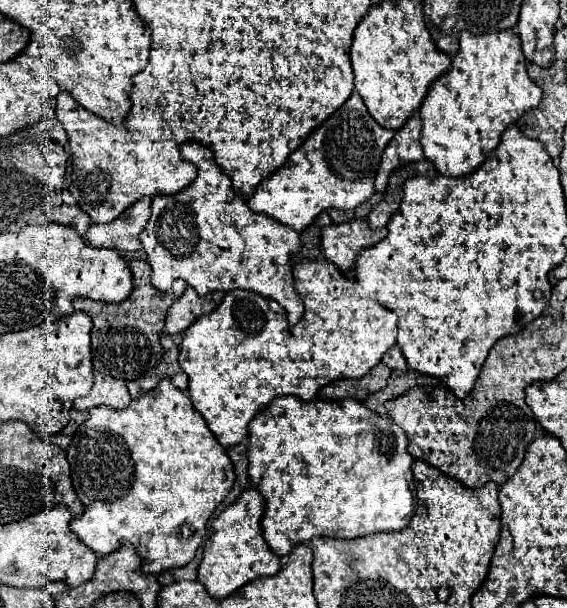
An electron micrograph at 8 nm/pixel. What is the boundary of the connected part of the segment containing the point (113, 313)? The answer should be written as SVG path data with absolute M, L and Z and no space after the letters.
M131 260L133 272L133 292L127 300L119 304L97 302L89 298L75 298L75 310L83 310L93 320L91 330L91 350L93 350L93 368L103 374L113 374L113 378L123 378L129 386L131 398L141 396L141 374L153 370L161 362L161 336L165 314L175 302L175 292L161 292L151 284L151 266L145 260Z

